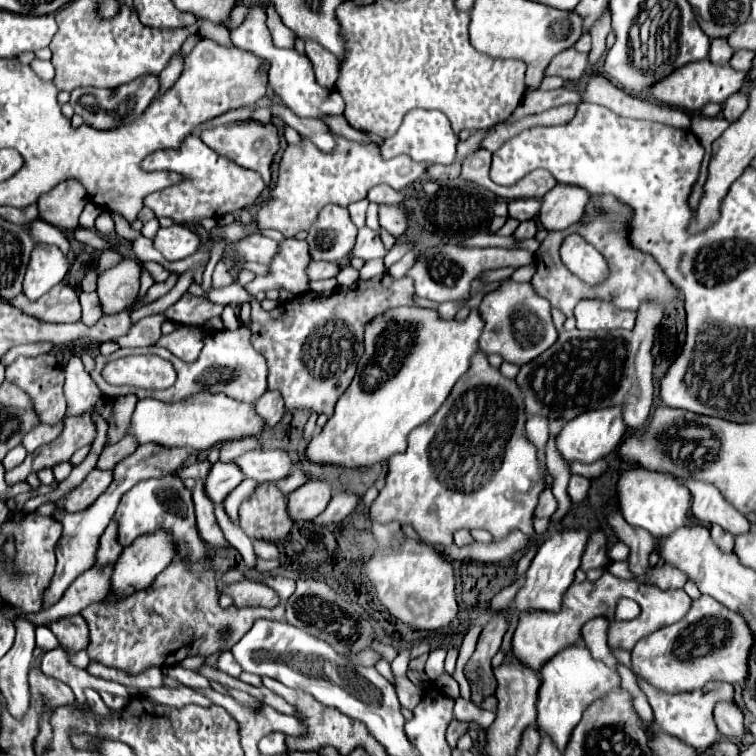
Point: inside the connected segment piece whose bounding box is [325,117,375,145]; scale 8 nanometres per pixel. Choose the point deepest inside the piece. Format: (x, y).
(338, 124)

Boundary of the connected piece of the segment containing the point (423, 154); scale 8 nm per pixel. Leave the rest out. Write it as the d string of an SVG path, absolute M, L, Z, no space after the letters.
M411 109L399 127L399 131L385 139L381 145L383 157L395 157L397 153L407 153L415 161L427 161L427 163L453 163L455 159L455 145L457 137L451 131L449 119L441 111L427 111L427 109Z

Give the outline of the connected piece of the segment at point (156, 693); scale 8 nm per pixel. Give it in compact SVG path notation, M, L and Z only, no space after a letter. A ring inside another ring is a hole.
M181 687L181 689L151 689L151 701L157 701L161 705L169 705L175 709L181 709L185 705L201 705L201 707L211 707L213 703L209 699L203 699L201 693Z

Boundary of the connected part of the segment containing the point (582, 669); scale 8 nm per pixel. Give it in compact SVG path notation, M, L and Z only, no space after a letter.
M573 645L563 649L541 667L541 687L537 701L537 727L541 729L541 735L551 737L551 741L563 753L585 709L593 701L605 697L605 693L617 687L619 687L619 673L615 669L609 669L601 661L595 661L587 647Z

